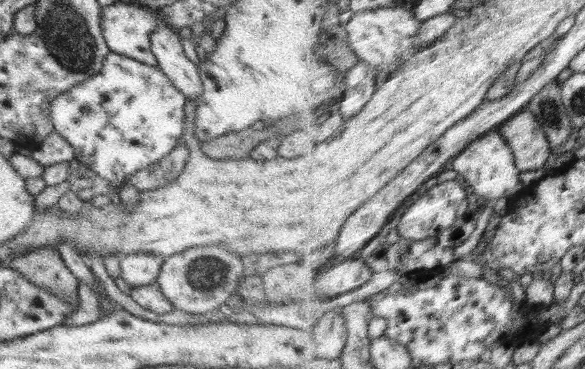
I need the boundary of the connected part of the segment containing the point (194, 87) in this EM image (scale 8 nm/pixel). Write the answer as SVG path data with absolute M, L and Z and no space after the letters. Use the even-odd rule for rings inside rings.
M166 25L158 26L150 36L157 67L167 76L185 99L197 101L203 93L199 70L183 52L177 31Z

